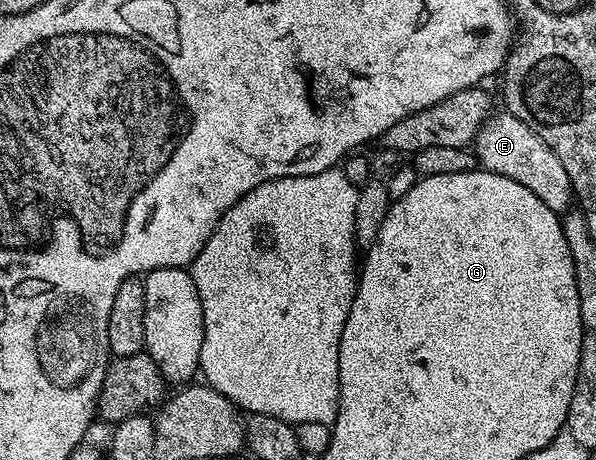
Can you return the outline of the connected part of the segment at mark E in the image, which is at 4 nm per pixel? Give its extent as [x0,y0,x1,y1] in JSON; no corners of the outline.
[473,111,573,214]

